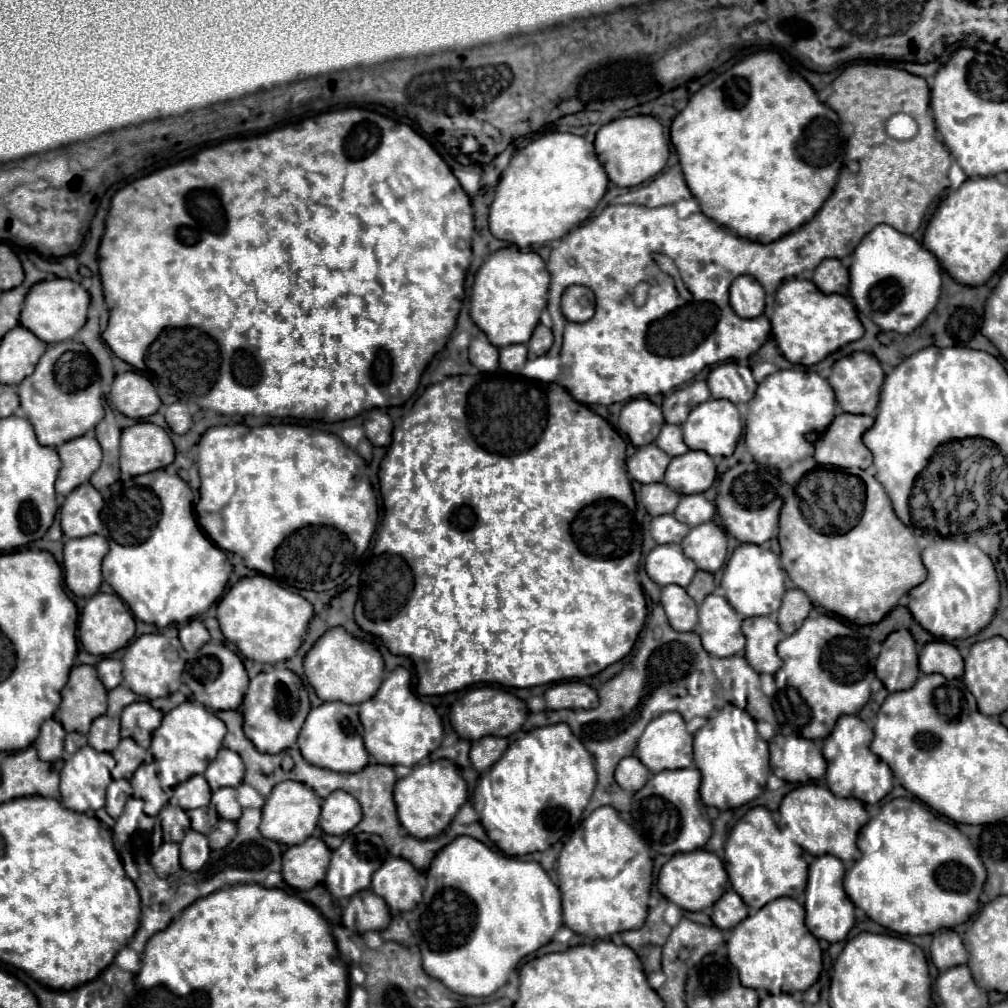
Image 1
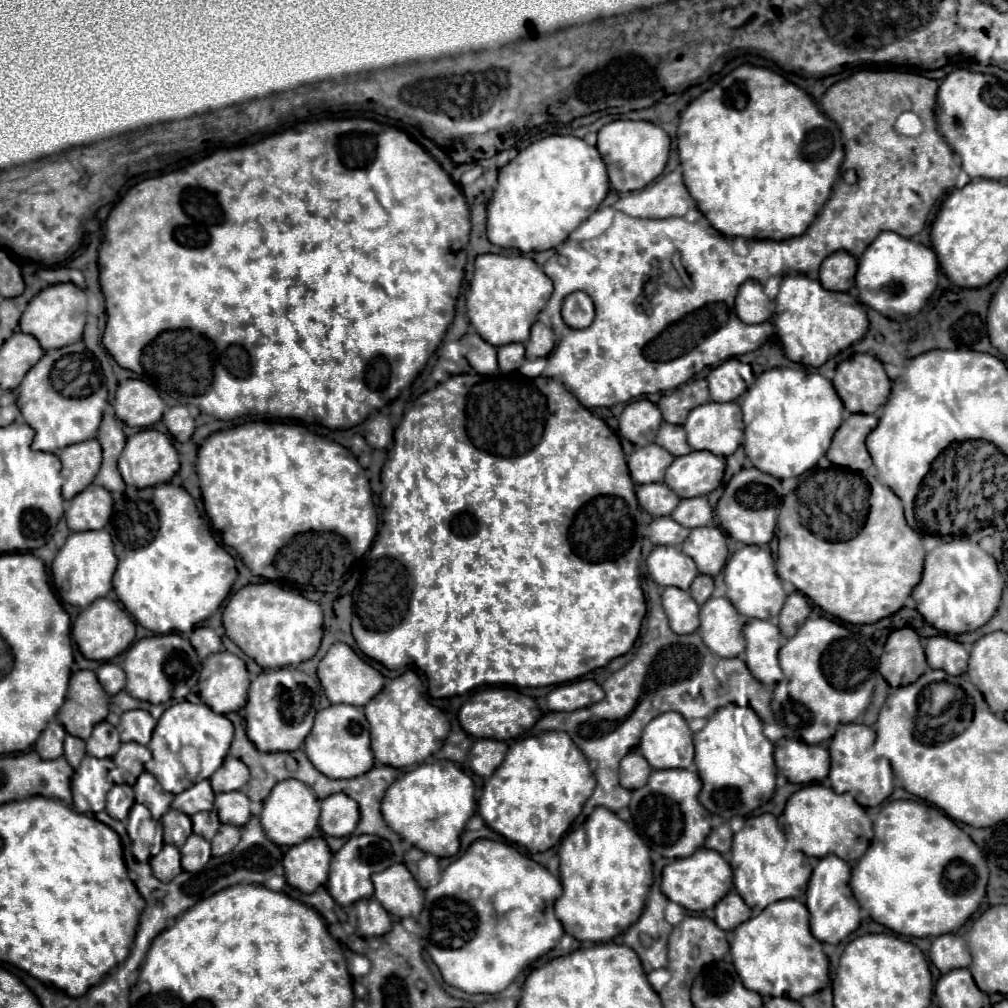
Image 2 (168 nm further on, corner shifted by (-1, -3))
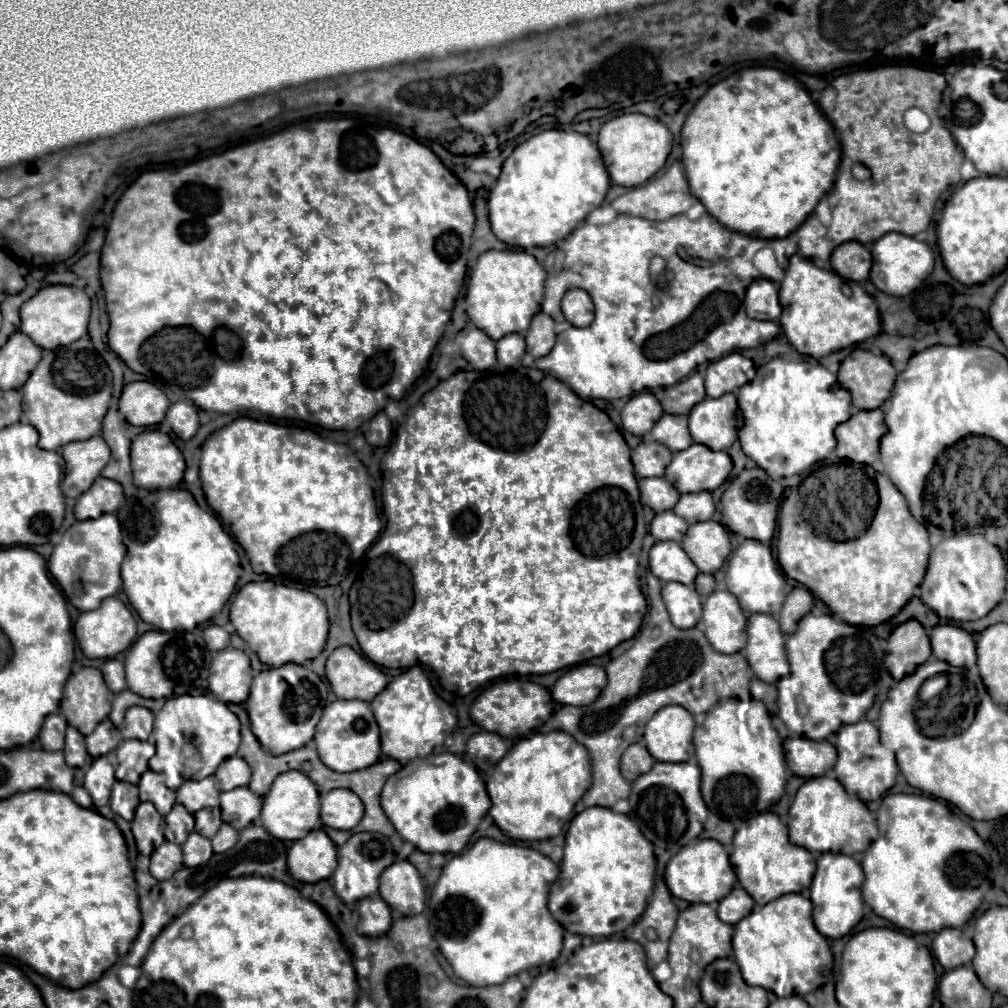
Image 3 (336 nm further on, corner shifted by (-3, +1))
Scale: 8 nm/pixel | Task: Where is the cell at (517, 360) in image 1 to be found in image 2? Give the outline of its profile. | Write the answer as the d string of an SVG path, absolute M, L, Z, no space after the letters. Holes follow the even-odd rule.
M504 344L498 348L498 366L502 372L514 372L524 360L524 344Z

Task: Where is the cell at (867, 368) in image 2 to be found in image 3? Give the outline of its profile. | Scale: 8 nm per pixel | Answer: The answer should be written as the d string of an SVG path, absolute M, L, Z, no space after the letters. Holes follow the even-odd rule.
M854 348L842 360L838 380L852 394L852 404L858 410L876 410L890 396L896 374L886 356Z

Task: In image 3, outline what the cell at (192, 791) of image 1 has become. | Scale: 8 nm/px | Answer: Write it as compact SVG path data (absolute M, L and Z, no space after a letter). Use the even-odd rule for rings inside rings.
M208 776L204 780L188 780L176 790L176 802L182 804L190 814L202 810L202 808L214 808L218 806L218 784L214 776Z

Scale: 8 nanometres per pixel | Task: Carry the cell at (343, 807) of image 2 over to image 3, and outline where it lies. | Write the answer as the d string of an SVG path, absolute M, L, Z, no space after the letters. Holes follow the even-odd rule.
M332 790L322 798L320 818L328 828L352 830L362 820L362 814L362 800L352 790Z

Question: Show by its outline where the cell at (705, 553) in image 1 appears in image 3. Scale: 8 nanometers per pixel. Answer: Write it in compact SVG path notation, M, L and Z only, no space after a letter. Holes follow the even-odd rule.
M714 520L692 524L684 534L682 548L688 552L698 570L708 574L716 572L726 562L732 550L726 530Z

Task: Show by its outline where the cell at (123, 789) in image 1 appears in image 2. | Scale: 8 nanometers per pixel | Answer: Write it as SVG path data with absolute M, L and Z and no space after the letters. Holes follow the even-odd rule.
M116 784L108 792L108 802L106 802L106 812L116 818L116 820L126 820L128 810L134 804L134 790L128 784Z

